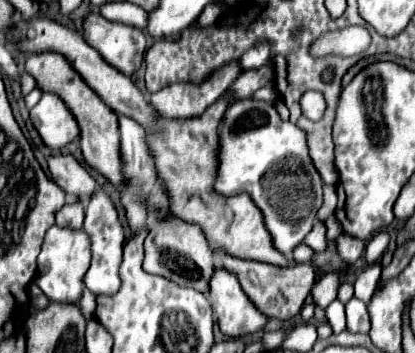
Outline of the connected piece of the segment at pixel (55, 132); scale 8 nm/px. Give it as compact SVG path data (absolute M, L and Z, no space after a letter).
M54 93L42 95L40 103L30 111L30 119L50 149L62 149L80 133L74 115Z

